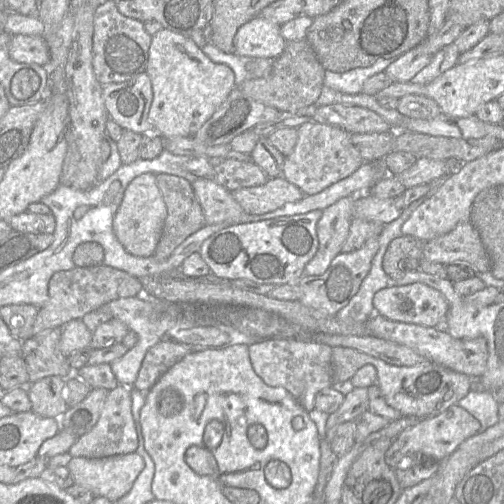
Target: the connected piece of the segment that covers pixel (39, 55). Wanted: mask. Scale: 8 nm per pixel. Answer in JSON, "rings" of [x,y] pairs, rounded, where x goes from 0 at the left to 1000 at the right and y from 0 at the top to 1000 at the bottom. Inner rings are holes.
{"rings":[[[24,69],[18,109],[32,123],[69,125],[79,131],[99,123],[97,91],[83,71]]]}

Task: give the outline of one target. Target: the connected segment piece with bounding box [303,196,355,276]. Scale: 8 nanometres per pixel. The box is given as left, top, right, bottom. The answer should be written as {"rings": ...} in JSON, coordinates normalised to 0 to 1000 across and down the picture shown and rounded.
{"rings":[[[702,389],[677,393],[639,419],[629,442],[631,492],[607,524],[601,548],[641,544],[661,512],[677,500],[692,464],[702,395]]]}

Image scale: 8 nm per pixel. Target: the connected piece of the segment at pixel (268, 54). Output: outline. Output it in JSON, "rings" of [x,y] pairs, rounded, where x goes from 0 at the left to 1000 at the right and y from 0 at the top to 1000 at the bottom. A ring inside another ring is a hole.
{"rings":[[[512,30],[472,58],[464,73],[464,105],[504,115],[550,115],[567,83],[556,50]]]}

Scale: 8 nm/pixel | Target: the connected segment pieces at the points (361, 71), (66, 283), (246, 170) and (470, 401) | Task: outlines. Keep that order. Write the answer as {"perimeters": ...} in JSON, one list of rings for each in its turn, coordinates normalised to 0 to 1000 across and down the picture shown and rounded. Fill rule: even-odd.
{"perimeters":[[[[786,115],[752,117],[732,133],[702,135],[681,145],[645,139],[643,169],[679,185],[712,187],[732,153],[762,143]]],[[[220,528],[149,530],[109,540],[95,562],[95,597],[77,613],[65,645],[65,665],[85,655],[123,649],[129,641],[165,627],[206,603],[236,591],[284,585],[276,552]]],[[[444,315],[423,333],[421,357],[454,379],[526,365],[534,351],[500,319]]],[[[933,774],[921,790],[907,798],[907,804],[925,812],[950,833],[954,845],[948,859],[960,857],[992,831],[988,821],[990,800],[970,774]]]]}

